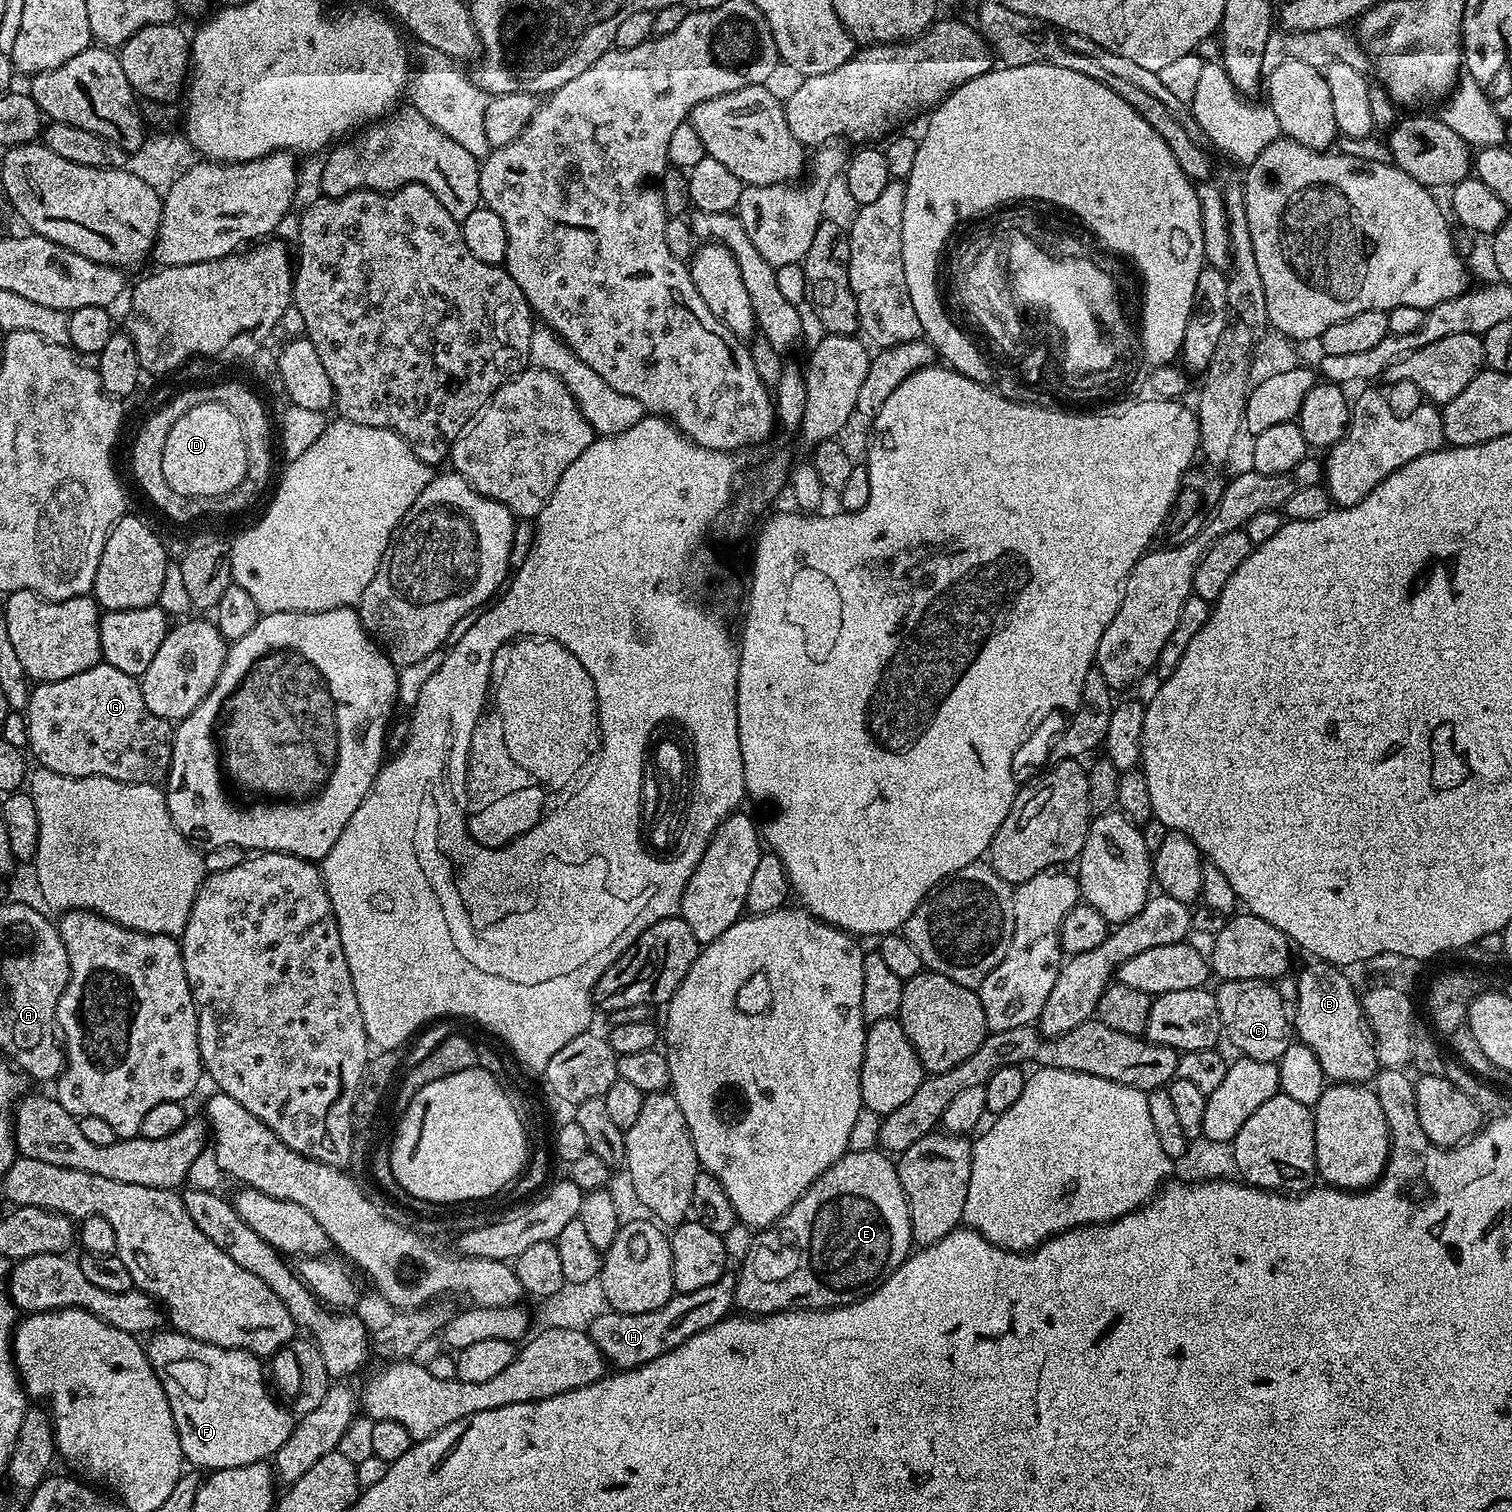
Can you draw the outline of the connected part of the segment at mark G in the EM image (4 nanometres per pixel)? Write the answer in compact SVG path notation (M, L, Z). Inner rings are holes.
M101 662L90 670L82 670L82 674L74 674L74 678L37 683L28 694L26 719L28 748L34 760L36 755L35 763L46 770L54 770L54 774L105 776L131 784L156 784L167 777L172 761L173 725L150 714L142 699L139 679L122 674L122 670L114 666Z

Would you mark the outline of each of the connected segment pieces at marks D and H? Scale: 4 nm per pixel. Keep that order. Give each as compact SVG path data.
M204 404L186 410L167 435L162 471L171 489L186 496L225 496L248 472L247 448L238 418L224 404Z
M725 1274L711 1286L702 1286L702 1290L682 1292L658 1310L646 1314L626 1314L607 1310L586 1329L592 1337L594 1346L604 1355L613 1369L637 1368L686 1342L694 1334L706 1330L723 1320L733 1311L736 1298L736 1276Z

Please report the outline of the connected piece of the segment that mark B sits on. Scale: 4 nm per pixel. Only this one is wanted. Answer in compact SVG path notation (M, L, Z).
M1313 959L1296 980L1294 1032L1314 1052L1329 1081L1337 1084L1364 1084L1378 1071L1376 1045L1364 1018L1357 985L1335 964Z

